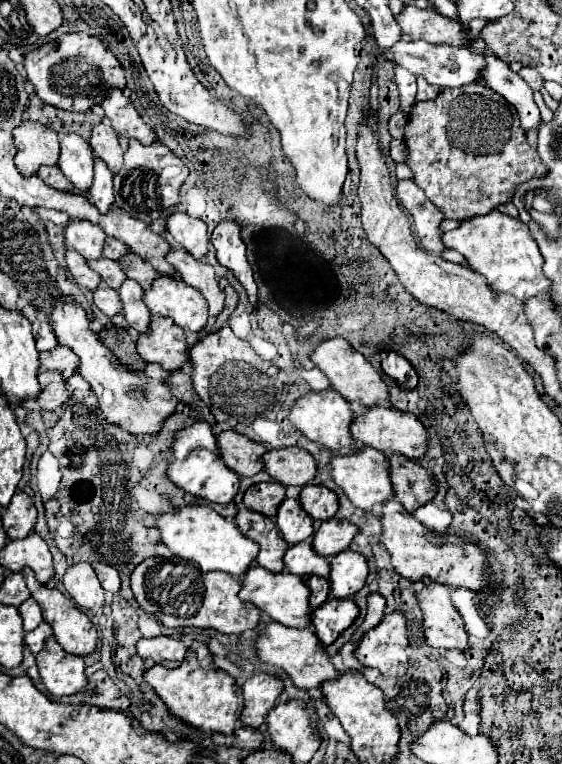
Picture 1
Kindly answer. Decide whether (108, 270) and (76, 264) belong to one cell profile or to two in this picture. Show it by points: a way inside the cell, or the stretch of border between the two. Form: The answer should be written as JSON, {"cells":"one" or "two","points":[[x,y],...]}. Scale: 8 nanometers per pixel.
{"cells":"two","points":[[86,260],[88,267],[96,271],[96,273],[98,273],[98,275],[101,277],[101,282]]}

